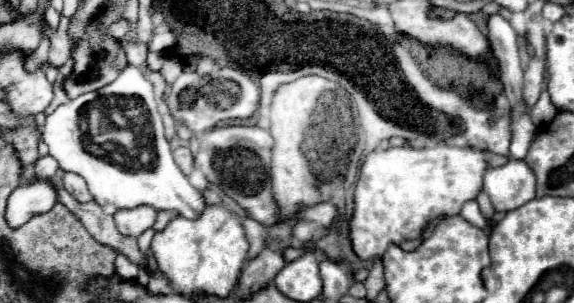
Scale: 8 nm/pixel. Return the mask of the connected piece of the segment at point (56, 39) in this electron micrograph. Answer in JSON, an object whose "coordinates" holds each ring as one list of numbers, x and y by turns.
{"coordinates":[[44,25,44,35,46,35,46,37,50,39,50,43,52,43,48,61,50,61,54,67,62,67,64,61,68,59,68,55,70,55,70,35,68,35,68,27,60,25,58,31,52,31,48,25]]}

